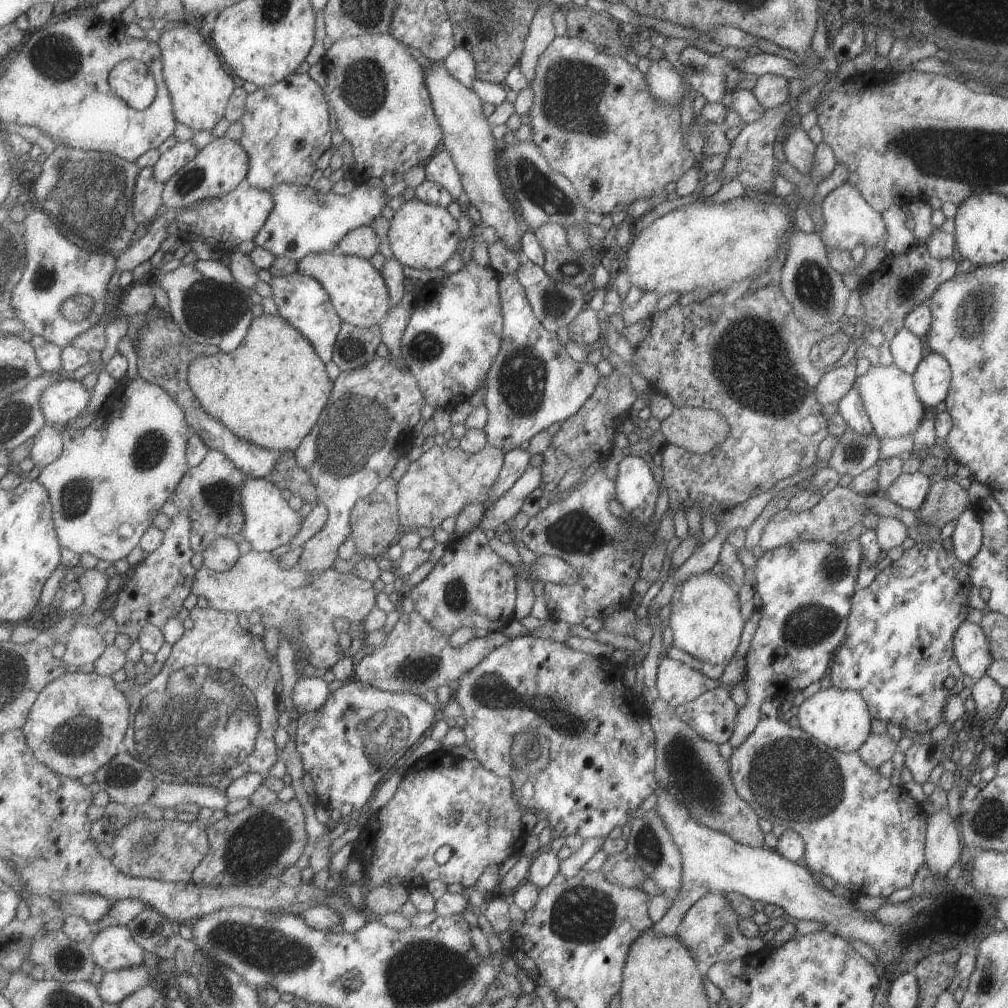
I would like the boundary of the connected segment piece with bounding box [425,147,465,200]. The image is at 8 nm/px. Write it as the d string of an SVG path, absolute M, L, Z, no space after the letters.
M442 147L425 165L425 178L429 181L443 185L455 200L463 194L464 184L462 174L459 172L458 163L453 155Z

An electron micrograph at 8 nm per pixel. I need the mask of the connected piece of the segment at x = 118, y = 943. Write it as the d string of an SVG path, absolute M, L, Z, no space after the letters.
M127 925L100 930L90 944L95 962L104 972L143 965L145 960L145 949L133 938Z

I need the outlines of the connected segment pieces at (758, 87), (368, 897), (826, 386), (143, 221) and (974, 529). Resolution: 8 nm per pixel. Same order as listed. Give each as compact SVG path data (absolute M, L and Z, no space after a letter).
M767 73L756 78L751 92L764 109L772 109L788 100L789 81L784 76Z
M403 883L396 885L387 884L382 887L377 887L372 891L364 891L365 904L369 906L374 913L378 913L380 916L388 912L401 914L404 904L410 900L410 893L411 888Z
M851 359L847 364L840 367L835 365L823 373L816 386L816 399L820 405L828 410L833 409L838 400L852 387L856 377L854 364Z
M147 167L141 170L134 192L134 215L139 225L148 228L153 216L159 212L159 206L164 205L165 183L159 182L154 170Z
M967 508L957 517L952 531L952 552L967 564L978 553L982 543L982 522L973 508Z

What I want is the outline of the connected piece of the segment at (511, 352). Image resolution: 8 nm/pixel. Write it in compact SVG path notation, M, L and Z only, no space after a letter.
M506 274L501 277L504 338L501 352L490 368L486 380L485 404L489 407L490 417L484 431L488 436L489 445L508 452L519 449L523 442L529 442L536 434L549 428L551 424L565 422L568 418L575 416L594 393L601 376L595 365L573 360L567 352L567 346L559 340L559 336L543 326L538 315L535 314L523 283L516 274Z

